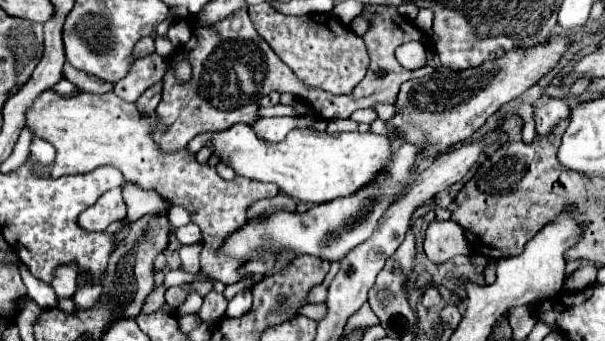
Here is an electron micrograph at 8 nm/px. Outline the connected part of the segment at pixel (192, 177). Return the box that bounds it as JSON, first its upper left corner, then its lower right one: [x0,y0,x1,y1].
[24,89,280,285]

